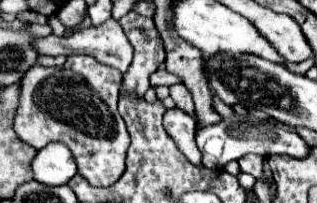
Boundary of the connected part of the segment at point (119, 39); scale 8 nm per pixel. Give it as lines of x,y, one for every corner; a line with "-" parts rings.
108,19
106,23
98,25
98,27
88,27
88,29
76,29
72,35
64,35
64,37
56,37
56,35
48,35
46,39
38,39
36,43
38,51
42,55
90,55
96,61
116,67
118,71
126,71
128,65
131,64
133,58
132,45
128,41
128,37
124,35
120,23
116,19

